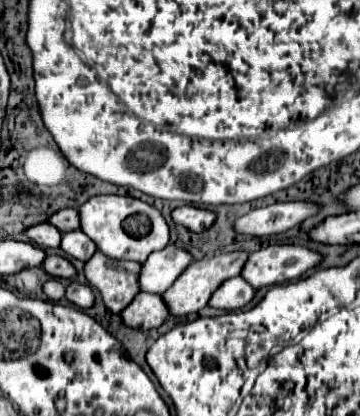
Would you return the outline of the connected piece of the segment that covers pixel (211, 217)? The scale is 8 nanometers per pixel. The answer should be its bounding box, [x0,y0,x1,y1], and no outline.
[171,205,215,233]

